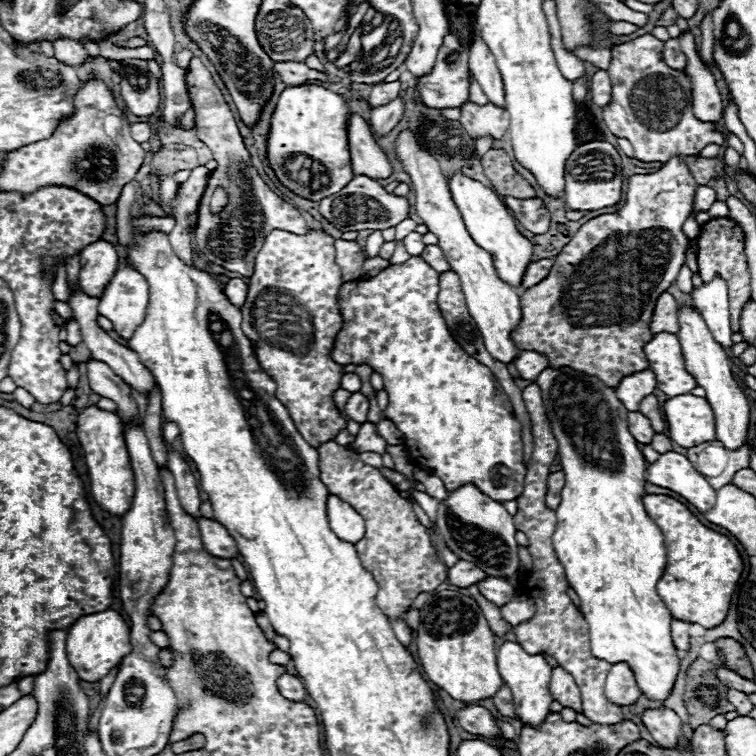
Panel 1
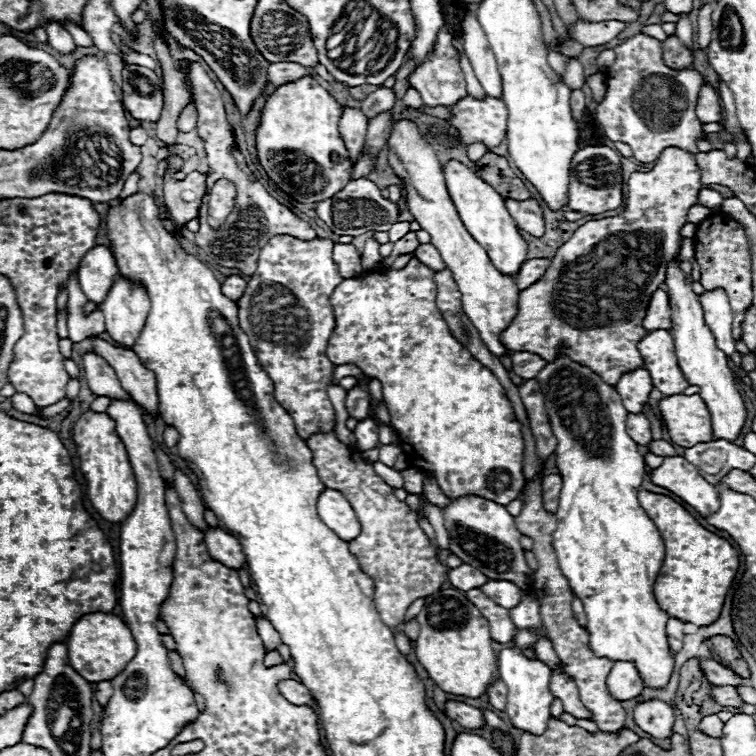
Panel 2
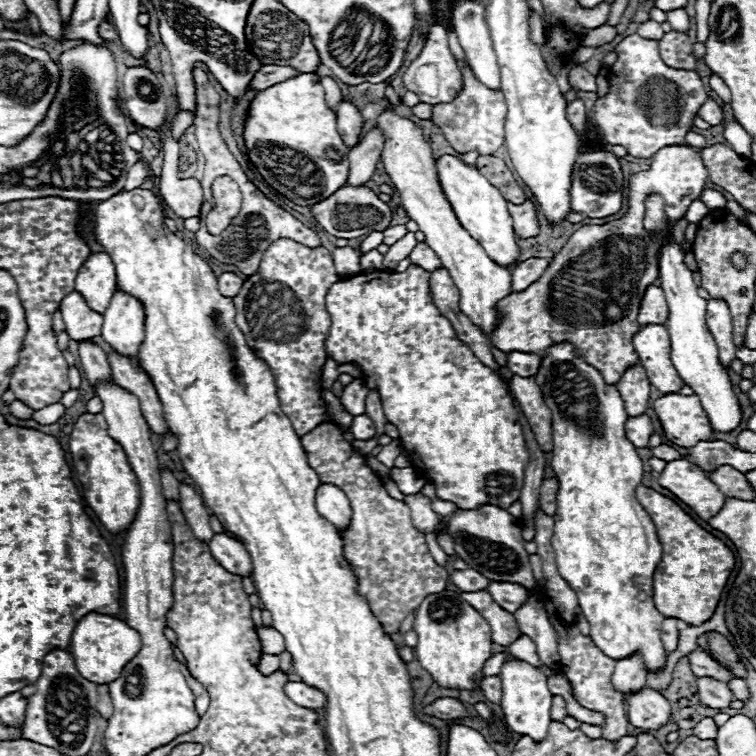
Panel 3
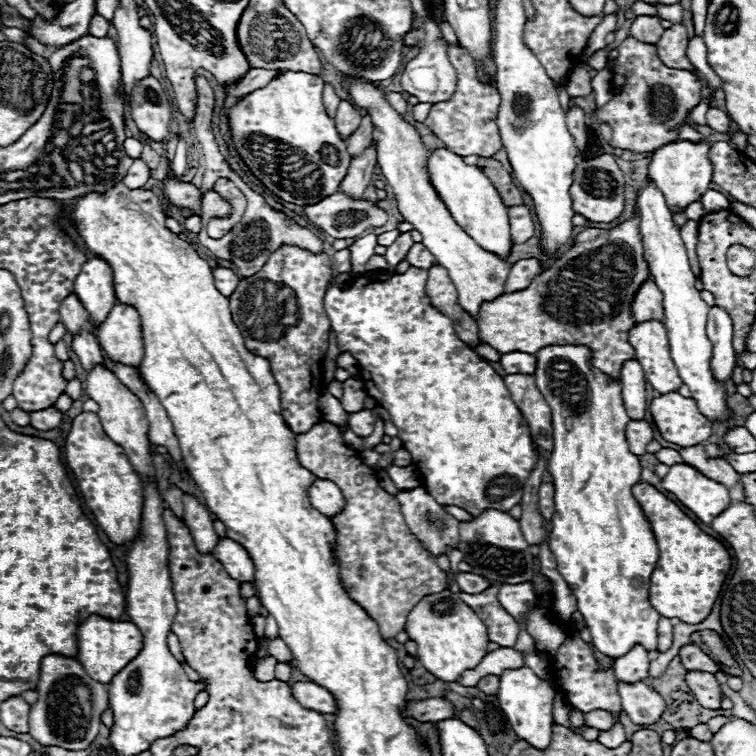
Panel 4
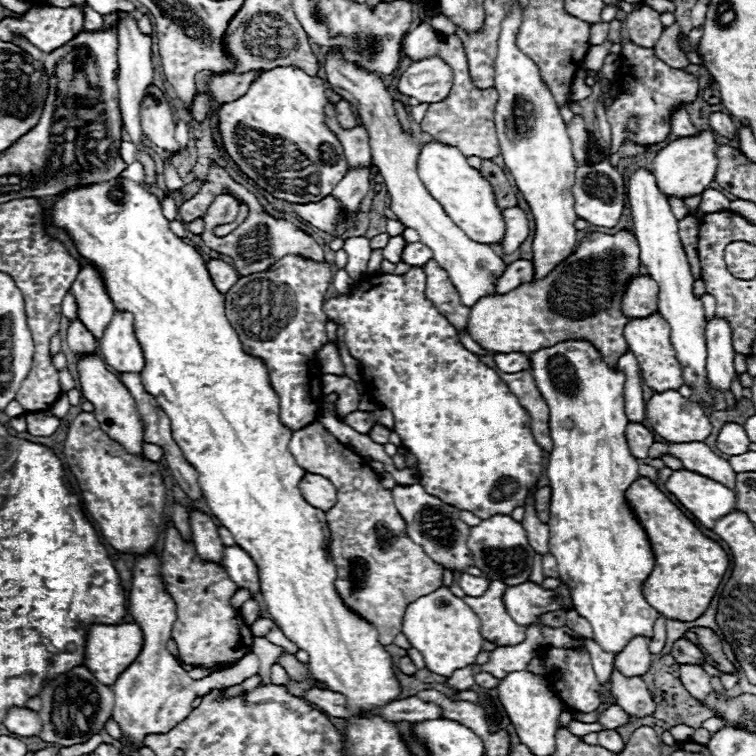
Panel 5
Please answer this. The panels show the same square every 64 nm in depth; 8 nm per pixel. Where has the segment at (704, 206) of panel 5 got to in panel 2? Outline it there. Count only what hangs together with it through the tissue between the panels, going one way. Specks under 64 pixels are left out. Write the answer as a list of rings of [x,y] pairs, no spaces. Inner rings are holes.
[[[702,188],[700,194],[698,194],[698,202],[702,206],[706,206],[706,208],[716,208],[716,206],[720,206],[724,202],[724,198],[722,198],[720,192],[716,192],[712,188]]]

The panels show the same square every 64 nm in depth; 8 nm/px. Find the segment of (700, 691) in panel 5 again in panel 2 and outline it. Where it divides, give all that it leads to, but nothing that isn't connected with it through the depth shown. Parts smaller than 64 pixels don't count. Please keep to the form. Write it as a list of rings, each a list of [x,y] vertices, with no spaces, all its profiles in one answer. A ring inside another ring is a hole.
[[[710,684],[710,696],[712,696],[712,700],[716,700],[716,704],[734,706],[734,708],[740,708],[740,704],[742,704],[742,698],[738,696],[734,686],[714,686],[714,684]]]

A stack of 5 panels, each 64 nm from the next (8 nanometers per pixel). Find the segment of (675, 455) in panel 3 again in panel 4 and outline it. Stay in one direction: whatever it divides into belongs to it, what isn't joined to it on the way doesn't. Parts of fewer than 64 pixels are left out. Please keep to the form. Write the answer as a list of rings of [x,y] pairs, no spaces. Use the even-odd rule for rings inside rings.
[[[662,448],[660,452],[656,452],[656,458],[658,458],[662,464],[666,464],[666,466],[672,466],[672,464],[680,464],[680,462],[682,462],[680,454],[678,454],[676,450],[670,450],[670,448]]]

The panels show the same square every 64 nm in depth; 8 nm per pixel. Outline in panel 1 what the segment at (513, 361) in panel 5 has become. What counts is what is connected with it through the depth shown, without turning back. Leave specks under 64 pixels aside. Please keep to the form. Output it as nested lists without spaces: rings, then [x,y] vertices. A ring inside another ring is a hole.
[[[524,350],[516,356],[514,360],[514,366],[518,370],[518,374],[524,378],[524,380],[536,380],[538,374],[548,368],[548,358],[538,354],[538,352],[532,352],[532,350]]]

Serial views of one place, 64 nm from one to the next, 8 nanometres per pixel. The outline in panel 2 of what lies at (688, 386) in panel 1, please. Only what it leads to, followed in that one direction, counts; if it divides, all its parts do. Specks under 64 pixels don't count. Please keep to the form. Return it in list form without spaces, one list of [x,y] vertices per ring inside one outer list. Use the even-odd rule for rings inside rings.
[[[648,330],[638,342],[638,352],[644,360],[644,368],[652,376],[654,388],[664,396],[682,394],[682,390],[690,386],[678,368],[674,340],[668,330]]]

